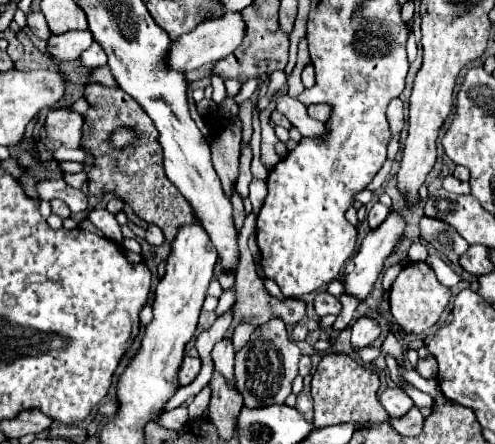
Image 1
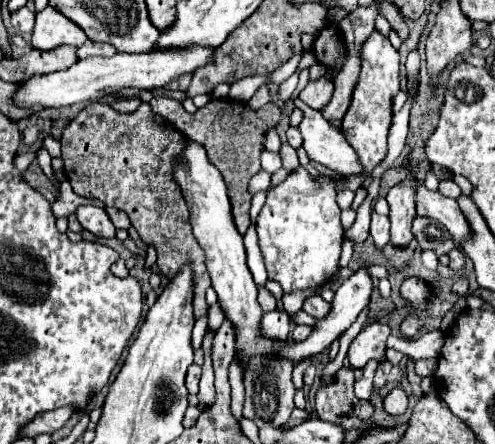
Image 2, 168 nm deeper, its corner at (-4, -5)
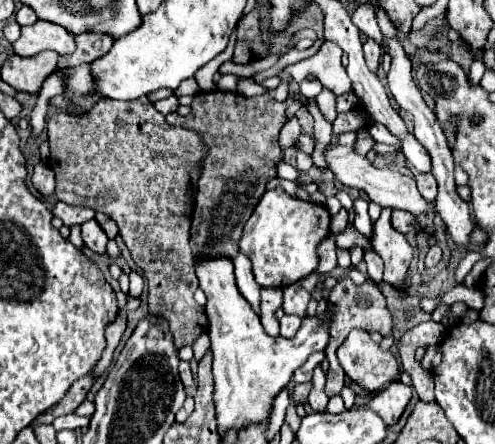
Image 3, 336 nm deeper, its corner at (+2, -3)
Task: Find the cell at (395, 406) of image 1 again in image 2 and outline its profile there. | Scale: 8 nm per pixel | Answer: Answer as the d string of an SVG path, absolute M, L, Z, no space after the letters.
M393 388L385 400L383 400L383 408L387 414L393 414L393 416L399 416L407 410L407 394L403 388Z

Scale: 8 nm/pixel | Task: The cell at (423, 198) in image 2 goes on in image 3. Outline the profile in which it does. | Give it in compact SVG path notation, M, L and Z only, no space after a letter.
M327 144L327 148L325 148L325 160L327 160L329 170L335 174L335 178L341 184L363 190L373 202L381 204L383 208L397 208L397 210L411 212L415 216L421 216L421 214L437 214L435 202L429 204L417 192L417 182L415 182L413 176L405 176L405 174L401 174L399 170L393 170L393 168L375 168L367 158L355 154L353 148L341 146L341 144L335 144L335 146Z

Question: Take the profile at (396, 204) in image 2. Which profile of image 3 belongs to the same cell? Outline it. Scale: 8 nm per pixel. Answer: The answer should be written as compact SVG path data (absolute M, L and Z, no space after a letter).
M383 208L379 220L375 222L371 246L385 262L383 280L393 286L401 286L413 258L413 248L409 246L405 236L393 228L391 208Z

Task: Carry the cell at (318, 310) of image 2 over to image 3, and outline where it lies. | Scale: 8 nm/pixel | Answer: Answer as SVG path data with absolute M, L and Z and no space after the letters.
M299 282L291 284L289 288L283 288L283 310L285 314L295 314L295 316L305 316L307 314L307 304L309 304L311 294L305 292Z

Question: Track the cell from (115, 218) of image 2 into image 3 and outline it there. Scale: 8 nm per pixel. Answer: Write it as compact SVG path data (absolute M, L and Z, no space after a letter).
M97 212L97 214L95 214L95 220L99 222L99 226L105 230L105 234L107 234L109 238L115 238L115 236L117 236L119 228L117 228L117 224L115 224L109 216L103 216L103 212Z

